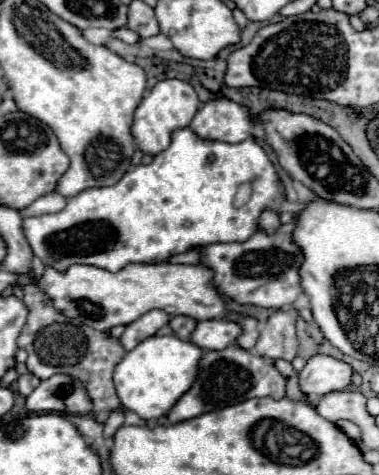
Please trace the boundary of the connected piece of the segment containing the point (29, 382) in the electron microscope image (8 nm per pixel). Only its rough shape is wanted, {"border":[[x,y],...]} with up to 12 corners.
{"border":[[25,373],[17,379],[17,391],[27,397],[39,383],[39,377]]}

